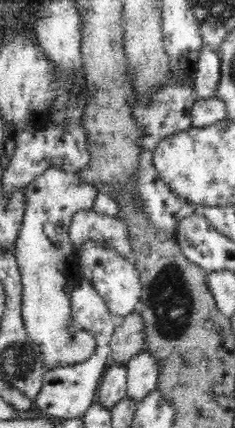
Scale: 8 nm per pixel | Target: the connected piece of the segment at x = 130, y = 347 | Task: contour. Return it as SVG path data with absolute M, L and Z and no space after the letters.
M134 311L124 316L124 321L114 330L110 340L111 356L116 362L126 364L144 347L146 332L141 314Z

